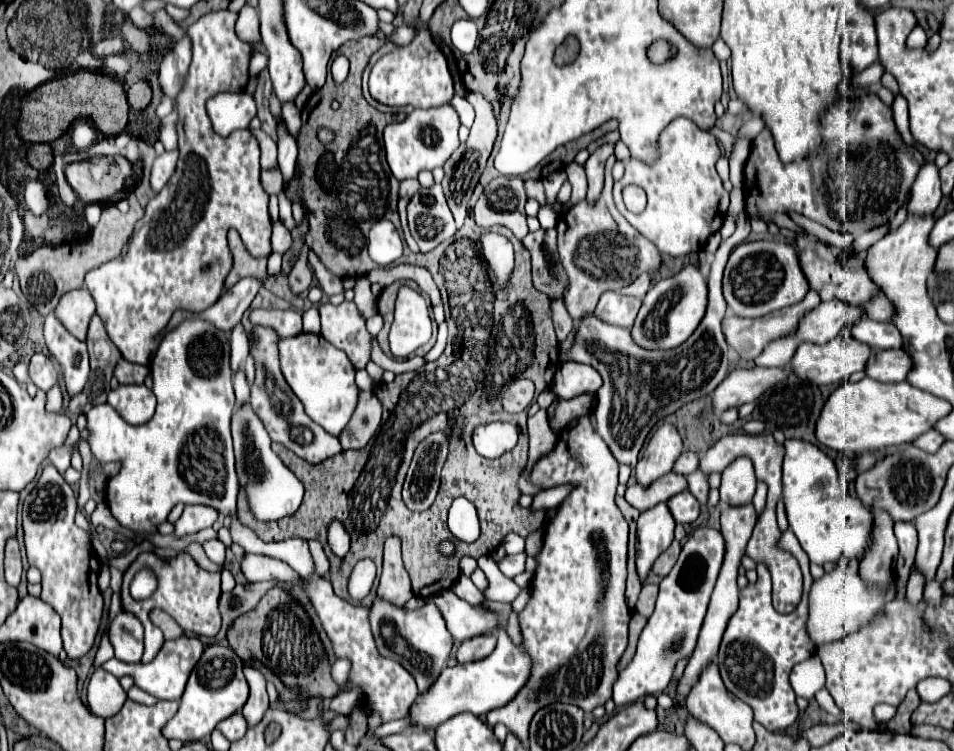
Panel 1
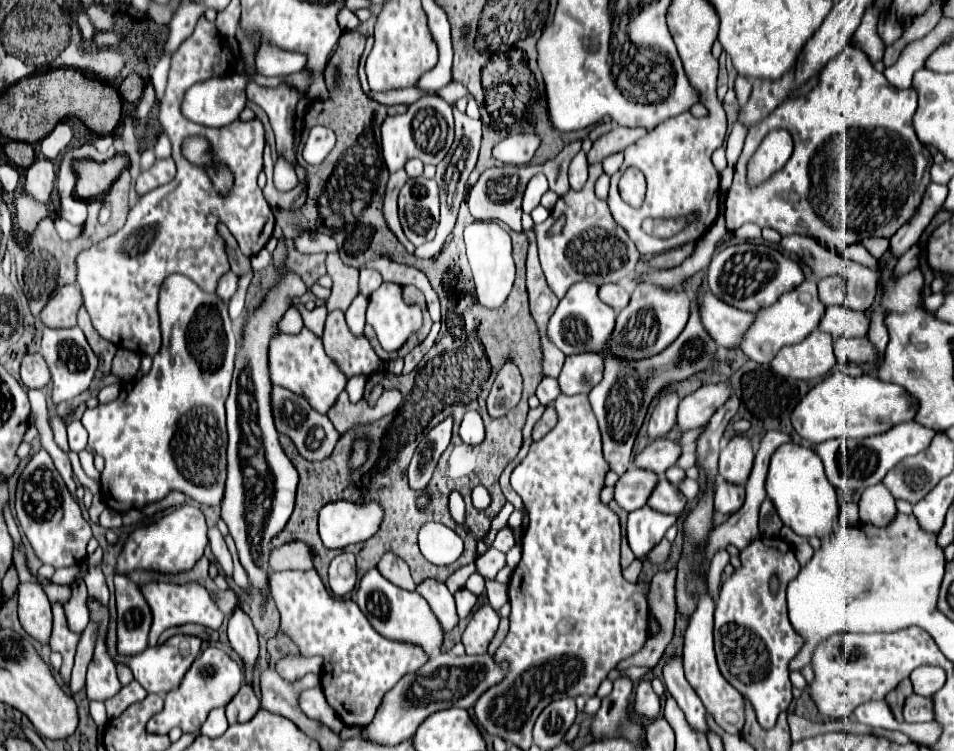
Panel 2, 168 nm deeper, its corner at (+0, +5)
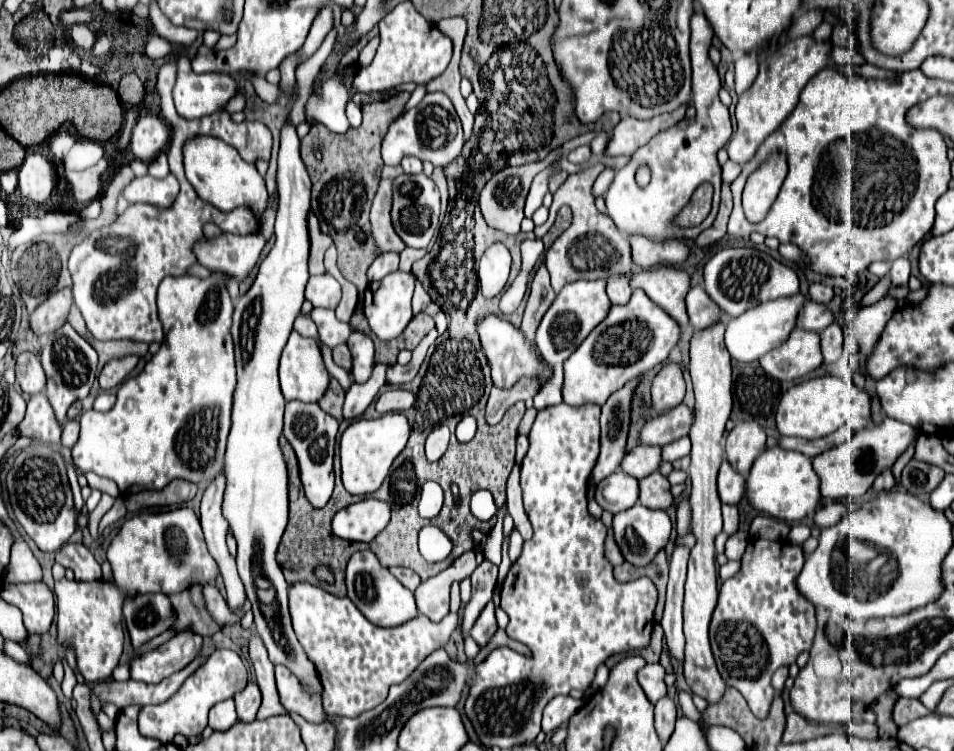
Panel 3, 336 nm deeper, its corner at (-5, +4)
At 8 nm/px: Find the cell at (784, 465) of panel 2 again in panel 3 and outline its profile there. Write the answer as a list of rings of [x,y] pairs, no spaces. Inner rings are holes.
[[[779,447],[765,449],[753,463],[747,477],[747,497],[751,489],[751,503],[765,515],[775,519],[797,523],[807,517],[813,517],[819,509],[819,475],[811,465],[811,459],[799,451],[785,451]]]

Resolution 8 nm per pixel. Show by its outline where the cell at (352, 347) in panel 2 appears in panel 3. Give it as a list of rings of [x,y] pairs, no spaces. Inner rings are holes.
[[[341,343],[341,345],[337,345],[337,347],[333,349],[333,361],[335,361],[339,367],[343,367],[347,373],[351,373],[353,359],[351,359],[351,351],[349,351],[349,347],[347,347],[345,343]]]

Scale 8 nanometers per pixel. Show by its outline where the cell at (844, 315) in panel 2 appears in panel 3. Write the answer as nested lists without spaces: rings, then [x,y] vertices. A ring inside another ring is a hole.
[[[807,301],[803,311],[801,311],[801,323],[799,327],[805,331],[823,331],[823,327],[829,327],[831,323],[835,323],[835,315],[827,305],[815,303],[815,301]]]

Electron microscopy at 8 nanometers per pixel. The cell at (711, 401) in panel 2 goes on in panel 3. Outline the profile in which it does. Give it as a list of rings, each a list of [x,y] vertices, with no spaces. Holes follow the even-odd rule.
[[[681,403],[679,407],[647,421],[645,427],[641,429],[641,443],[663,447],[663,445],[667,445],[675,439],[681,439],[681,437],[689,435],[693,413],[695,411],[691,407]]]

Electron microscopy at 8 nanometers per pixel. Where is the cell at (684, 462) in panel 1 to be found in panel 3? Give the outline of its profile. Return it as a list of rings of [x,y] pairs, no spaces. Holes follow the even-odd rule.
[[[637,445],[633,451],[629,451],[621,463],[621,469],[629,475],[643,479],[651,473],[655,473],[661,467],[661,447],[651,445]]]

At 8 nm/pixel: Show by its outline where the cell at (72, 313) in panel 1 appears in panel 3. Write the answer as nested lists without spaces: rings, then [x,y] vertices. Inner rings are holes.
[[[69,287],[53,293],[47,301],[43,301],[31,313],[31,329],[37,335],[45,335],[45,333],[51,333],[51,331],[63,327],[67,323],[71,305],[73,305],[73,295],[71,295]]]

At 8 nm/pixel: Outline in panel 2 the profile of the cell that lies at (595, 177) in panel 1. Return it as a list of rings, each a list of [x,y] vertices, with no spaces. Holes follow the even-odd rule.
[[[614,124],[614,128],[608,134],[602,134],[594,142],[592,150],[588,152],[588,162],[602,162],[610,154],[624,152],[630,144],[634,144],[638,138],[646,134],[648,134],[646,128],[624,128],[624,126]]]

